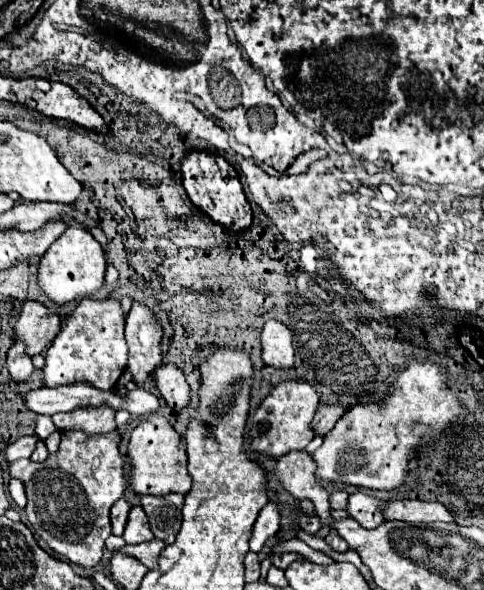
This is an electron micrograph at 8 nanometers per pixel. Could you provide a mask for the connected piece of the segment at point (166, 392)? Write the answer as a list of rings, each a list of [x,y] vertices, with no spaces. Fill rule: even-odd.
[[[164,362],[164,364],[156,366],[154,378],[156,378],[156,388],[160,390],[162,398],[166,400],[166,404],[174,412],[180,412],[182,408],[188,406],[188,402],[190,402],[190,386],[186,384],[184,372],[176,364]]]

